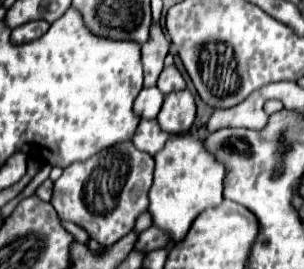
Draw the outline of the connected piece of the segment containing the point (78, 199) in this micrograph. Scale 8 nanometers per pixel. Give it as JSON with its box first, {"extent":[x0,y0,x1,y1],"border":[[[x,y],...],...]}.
{"extent":[52,142,154,246],"border":[[[132,142],[114,144],[86,162],[68,166],[54,182],[52,206],[62,220],[78,224],[102,246],[112,246],[134,228],[136,218],[148,208],[152,172],[154,158],[150,154],[140,152]]]}

